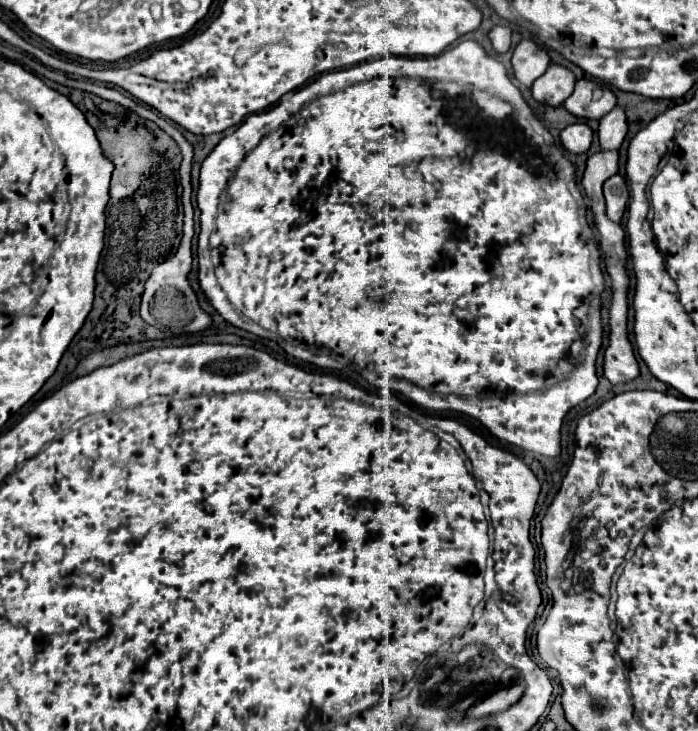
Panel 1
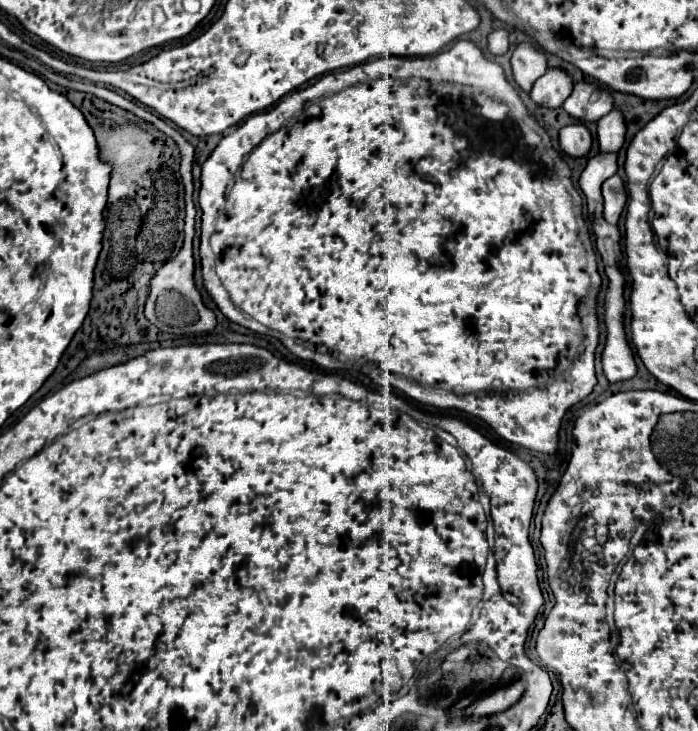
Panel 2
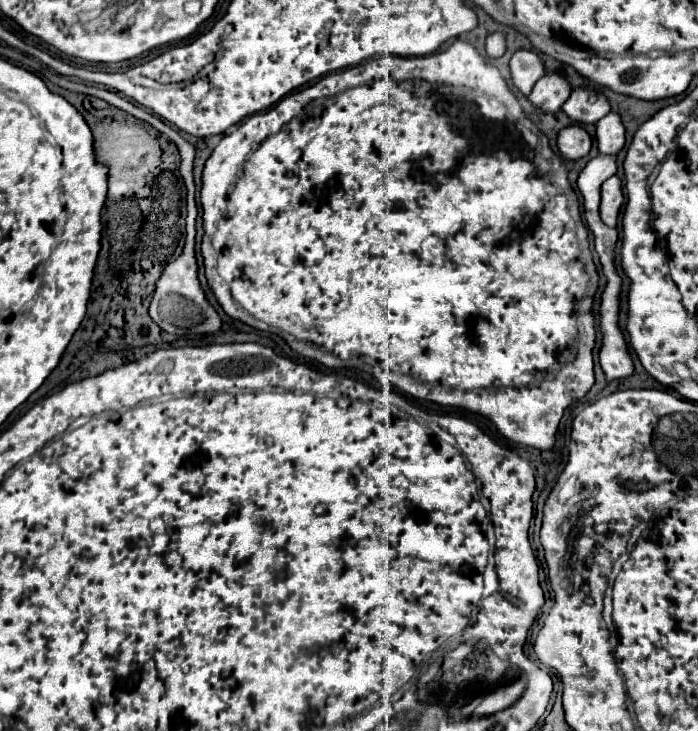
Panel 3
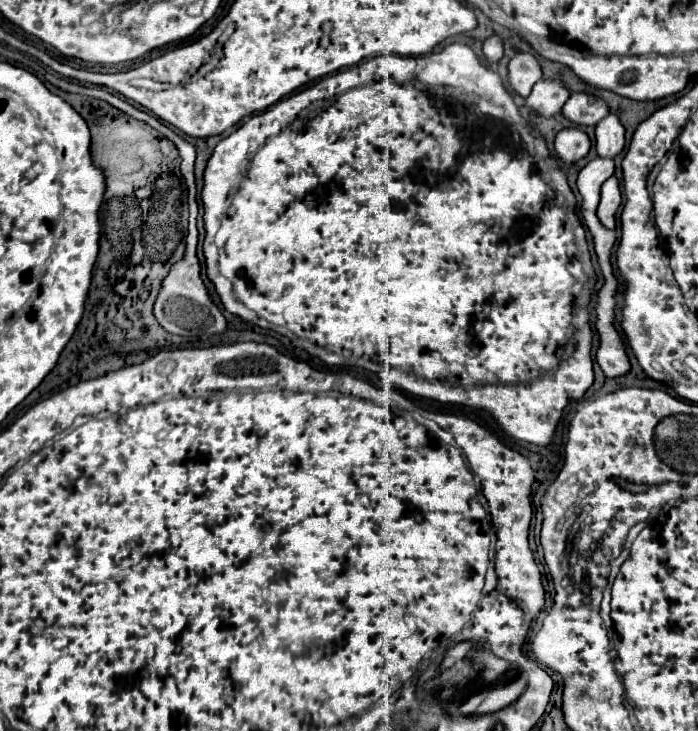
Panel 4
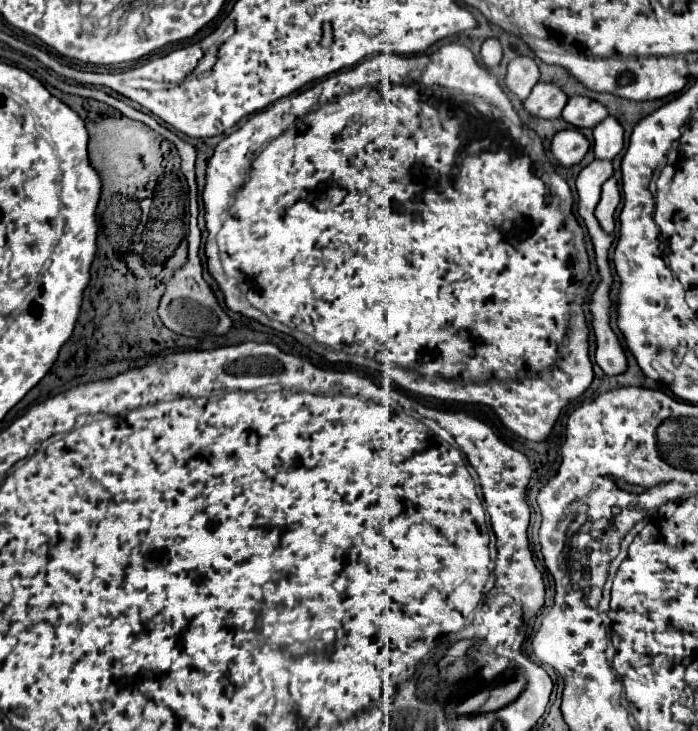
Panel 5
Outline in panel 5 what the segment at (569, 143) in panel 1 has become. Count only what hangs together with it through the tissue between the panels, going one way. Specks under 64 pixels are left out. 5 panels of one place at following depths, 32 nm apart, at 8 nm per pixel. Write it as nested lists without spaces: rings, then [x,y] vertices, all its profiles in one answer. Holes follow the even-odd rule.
[[[576,128],[562,130],[552,140],[552,154],[558,160],[558,164],[566,168],[578,164],[586,156],[588,148],[590,148],[588,138]]]

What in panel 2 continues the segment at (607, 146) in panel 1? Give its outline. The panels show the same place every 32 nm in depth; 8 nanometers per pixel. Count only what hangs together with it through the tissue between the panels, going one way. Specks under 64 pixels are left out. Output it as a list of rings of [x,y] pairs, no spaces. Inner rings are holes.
[[[612,110],[604,118],[600,118],[596,134],[600,142],[600,152],[618,152],[626,136],[626,124],[624,124],[622,112]]]

